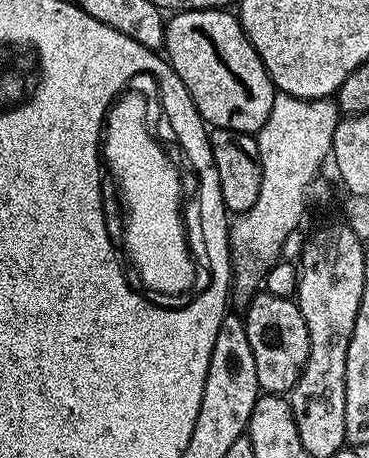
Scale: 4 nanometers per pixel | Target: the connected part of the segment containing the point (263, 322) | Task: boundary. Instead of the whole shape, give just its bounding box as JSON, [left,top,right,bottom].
[244,290,308,394]

